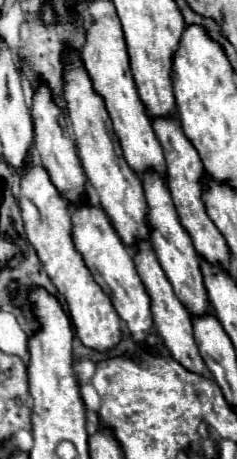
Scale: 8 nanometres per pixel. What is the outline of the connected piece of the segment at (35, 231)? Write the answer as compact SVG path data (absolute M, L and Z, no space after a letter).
M31 160L21 168L21 192L19 192L19 208L23 212L25 232L37 256L49 274L51 282L57 286L59 294L65 296L69 304L69 314L75 324L77 336L87 348L105 352L111 350L121 340L121 324L119 314L113 308L111 298L101 290L101 286L91 278L87 266L83 266L83 258L75 250L71 242L71 216L67 198L53 186L47 170L41 164L33 164Z

